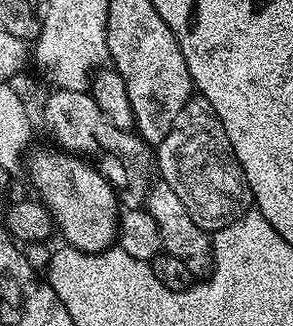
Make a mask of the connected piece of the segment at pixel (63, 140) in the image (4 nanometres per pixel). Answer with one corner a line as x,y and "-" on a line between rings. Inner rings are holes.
53,88
52,94
44,101
44,125
48,133
53,137
55,144
63,152
73,154
81,159
91,159
96,168
100,170
112,188
115,189
117,198
124,209
139,209
148,200
150,180
148,176
154,173
154,149
148,142
143,141
132,129
118,129
114,127
106,115
98,107
91,92
82,90
66,90

